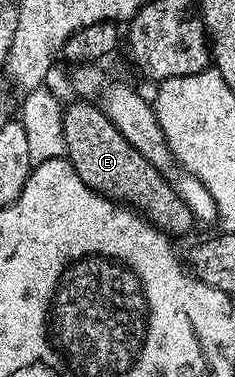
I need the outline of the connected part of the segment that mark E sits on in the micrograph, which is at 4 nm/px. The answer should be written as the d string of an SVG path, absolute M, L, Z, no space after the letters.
M81 97L75 101L77 103L70 105L68 103L63 108L61 117L62 133L65 134L66 141L65 156L68 162L71 163L74 173L78 173L78 177L82 177L82 181L90 190L97 191L100 195L107 195L108 198L117 200L139 211L148 222L153 223L165 235L177 237L176 235L186 234L192 225L194 226L193 215L186 202L182 201L182 197L168 183L166 177L118 131L100 105Z

